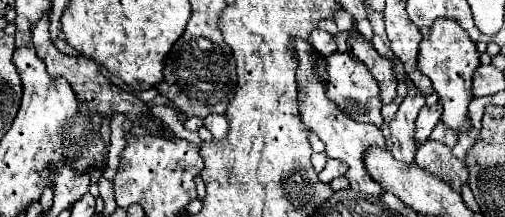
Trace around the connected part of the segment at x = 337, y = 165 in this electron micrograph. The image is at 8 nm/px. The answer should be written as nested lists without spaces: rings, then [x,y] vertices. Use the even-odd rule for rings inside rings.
[[[329,158],[329,160],[327,160],[327,166],[325,166],[323,172],[319,174],[319,180],[321,180],[321,182],[331,182],[333,178],[343,176],[345,172],[347,172],[347,164],[343,164],[341,160]]]

